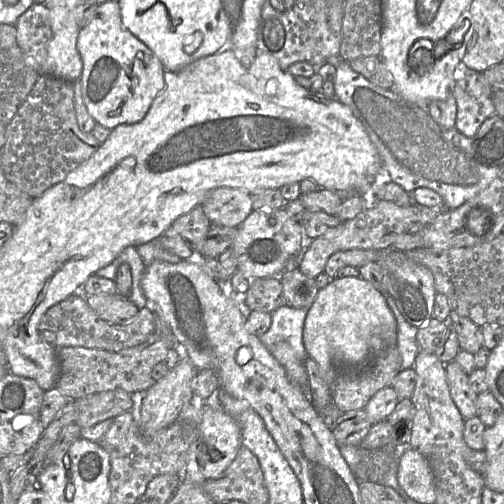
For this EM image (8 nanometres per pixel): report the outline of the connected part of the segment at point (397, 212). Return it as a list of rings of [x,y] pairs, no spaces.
[[[385,200],[375,201],[372,207],[364,209],[356,217],[346,220],[320,237],[308,241],[308,248],[304,252],[299,269],[304,275],[315,279],[325,271],[325,265],[332,254],[350,249],[386,249],[392,246],[397,237],[410,225],[417,222],[417,206],[413,204],[398,205]]]

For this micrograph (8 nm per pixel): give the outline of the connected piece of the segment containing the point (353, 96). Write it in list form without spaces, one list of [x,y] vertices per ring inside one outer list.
[[[343,60],[336,67],[333,84],[335,98],[350,107],[375,145],[380,157],[381,169],[385,169],[390,179],[408,193],[420,187],[430,188],[442,197],[446,210],[453,210],[474,198],[500,174],[501,167],[487,167],[476,159],[473,137],[463,135],[456,127],[446,129],[440,126],[431,117],[426,105],[410,102],[394,89],[385,89],[373,84],[354,71],[347,61]]]

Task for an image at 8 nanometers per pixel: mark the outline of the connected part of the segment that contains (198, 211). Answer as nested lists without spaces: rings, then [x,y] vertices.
[[[198,206],[190,212],[179,216],[163,235],[167,237],[180,236],[193,246],[204,240],[210,225],[211,223],[202,207]]]

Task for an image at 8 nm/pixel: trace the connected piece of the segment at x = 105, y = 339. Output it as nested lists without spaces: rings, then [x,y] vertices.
[[[83,287],[80,292],[51,306],[41,317],[39,334],[51,331],[56,335],[57,347],[84,347],[117,352],[139,345],[155,334],[154,312],[145,307],[139,310],[134,319],[121,325],[113,325],[100,318],[87,304]]]

